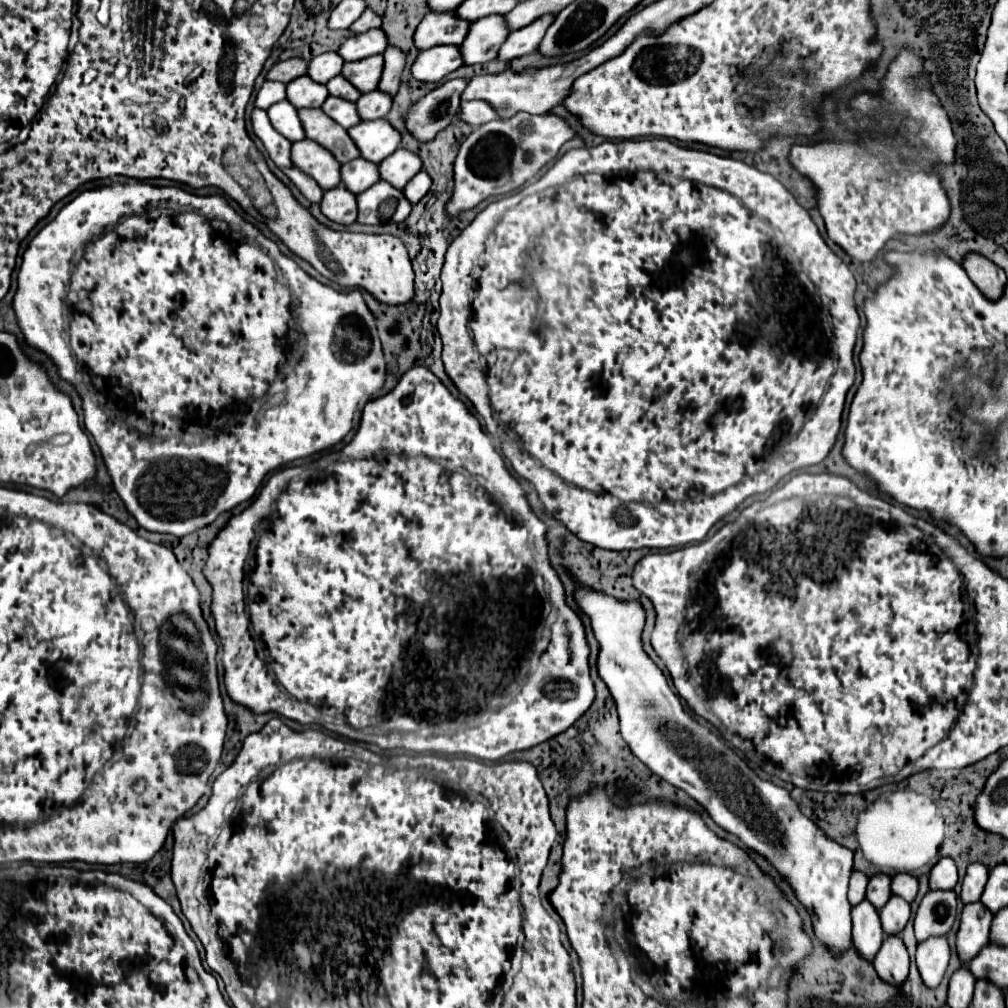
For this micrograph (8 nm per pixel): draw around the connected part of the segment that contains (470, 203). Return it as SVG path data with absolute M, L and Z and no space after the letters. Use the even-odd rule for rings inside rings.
M518 112L508 120L492 120L476 126L462 142L454 162L454 192L446 202L444 212L448 220L460 216L486 200L488 196L504 196L530 180L548 160L554 160L560 146L574 138L574 130L554 114ZM550 156L550 158L548 158Z

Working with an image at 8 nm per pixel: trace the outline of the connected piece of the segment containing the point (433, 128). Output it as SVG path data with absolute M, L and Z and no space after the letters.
M452 78L434 88L420 102L416 102L412 106L412 112L408 112L406 116L410 134L426 142L432 140L440 128L448 126L460 106L464 86L468 86L468 78Z

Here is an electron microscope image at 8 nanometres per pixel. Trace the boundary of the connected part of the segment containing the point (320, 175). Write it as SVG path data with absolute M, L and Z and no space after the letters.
M304 138L300 142L292 144L292 158L298 168L308 172L316 182L320 182L322 190L330 190L342 184L340 168L342 164L336 160L336 156L320 146L318 142Z

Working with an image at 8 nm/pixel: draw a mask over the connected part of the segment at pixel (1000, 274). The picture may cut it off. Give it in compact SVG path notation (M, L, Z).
M970 252L964 256L962 266L970 280L984 292L988 298L1000 298L1000 292L1006 282L1006 274L1000 266L978 252Z

